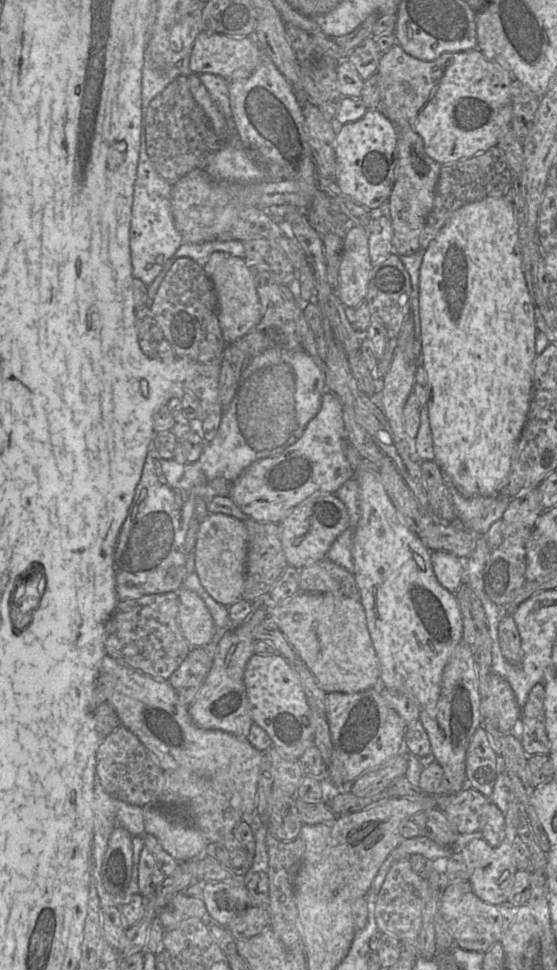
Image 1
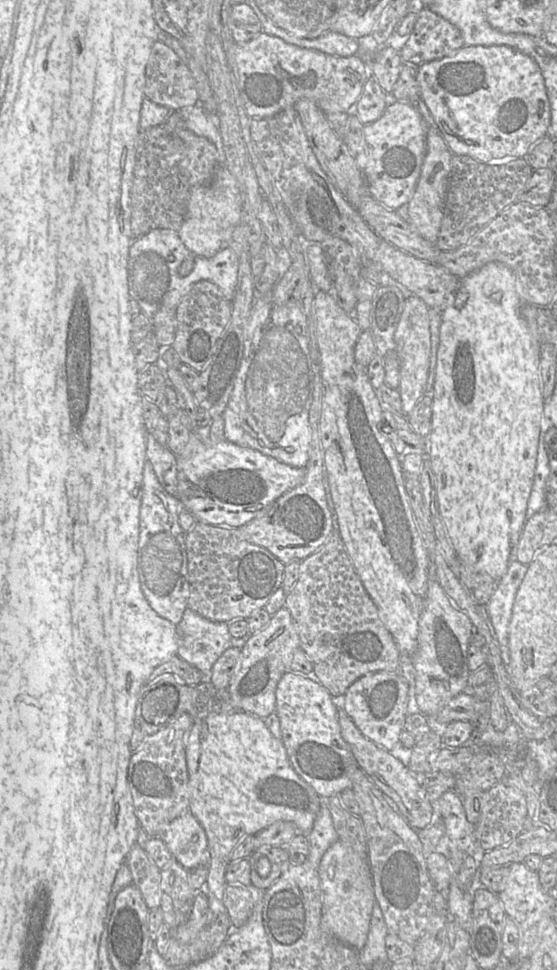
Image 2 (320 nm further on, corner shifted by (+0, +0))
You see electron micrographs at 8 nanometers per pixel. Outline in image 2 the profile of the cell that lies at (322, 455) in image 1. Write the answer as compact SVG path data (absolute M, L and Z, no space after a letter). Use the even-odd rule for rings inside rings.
M164 369L168 383L176 390L183 402L184 412L187 412L191 419L192 433L189 442L182 453L177 456L177 492L175 497L179 501L180 509L185 508L190 511L197 521L216 526L240 528L263 514L281 495L302 483L306 474L305 468L289 466L257 450L241 447L225 439L219 443L203 441L195 428L195 416L199 406L192 390L178 370Z

